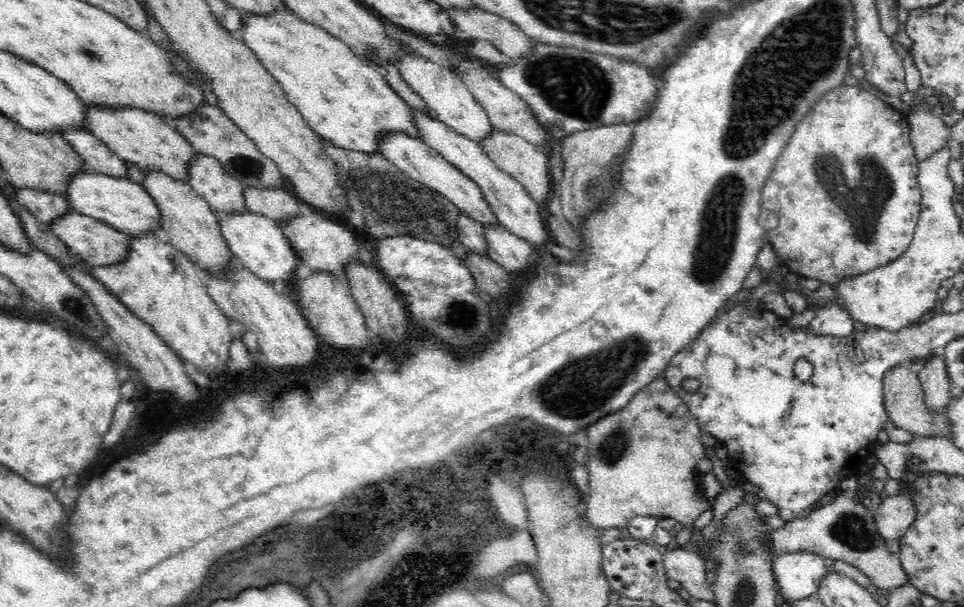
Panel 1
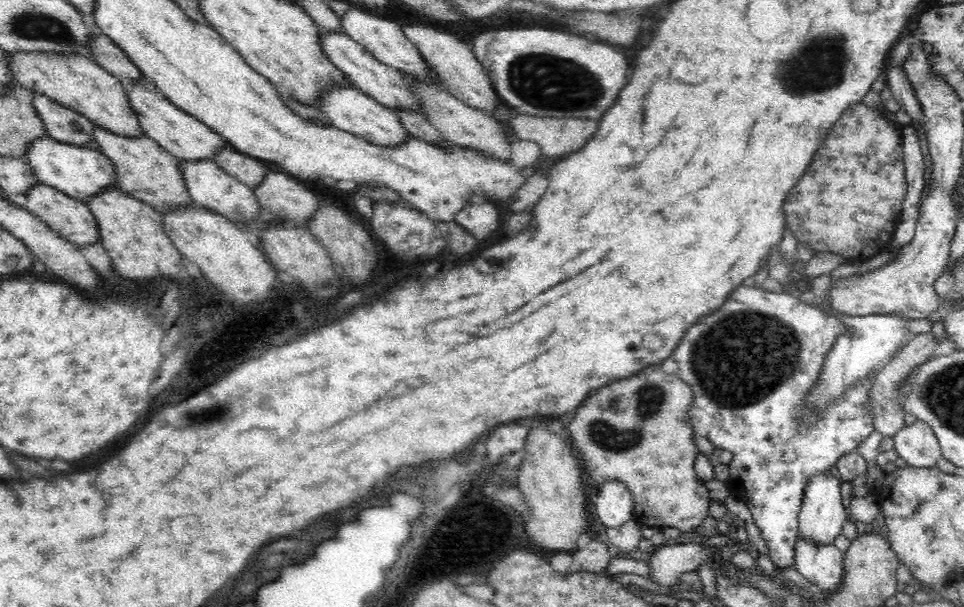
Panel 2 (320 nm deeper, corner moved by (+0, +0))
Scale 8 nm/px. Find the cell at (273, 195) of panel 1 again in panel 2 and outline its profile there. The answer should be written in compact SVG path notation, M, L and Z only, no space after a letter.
M227 140L214 159L222 170L252 190L264 180L267 171L259 159L238 152Z

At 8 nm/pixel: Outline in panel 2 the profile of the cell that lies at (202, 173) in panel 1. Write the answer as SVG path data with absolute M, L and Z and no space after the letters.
M136 79L122 80L129 103L138 117L146 136L154 139L160 146L178 160L214 159L215 154L224 147L225 139L208 125L178 108L164 97L149 81Z

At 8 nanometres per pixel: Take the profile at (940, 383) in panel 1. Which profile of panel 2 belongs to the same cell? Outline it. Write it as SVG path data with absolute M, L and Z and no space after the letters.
M916 421L905 426L893 437L894 450L908 466L915 468L936 467L943 457L941 447L930 424Z

